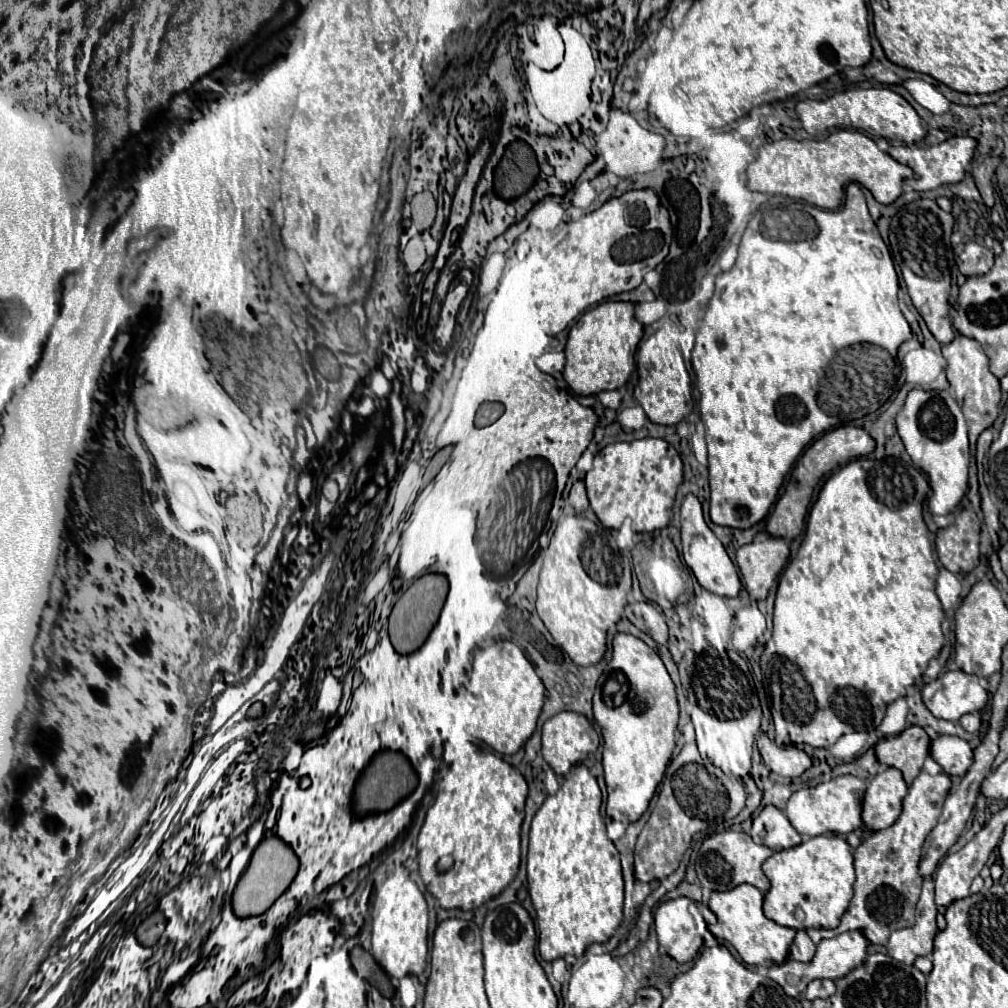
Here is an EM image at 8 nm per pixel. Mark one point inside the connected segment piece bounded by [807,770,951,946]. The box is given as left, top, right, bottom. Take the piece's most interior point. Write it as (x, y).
(887, 882)

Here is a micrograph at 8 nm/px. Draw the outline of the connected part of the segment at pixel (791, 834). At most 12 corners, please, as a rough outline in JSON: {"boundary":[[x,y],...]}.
{"boundary":[[765,806],[751,838],[773,852],[797,846],[801,836],[783,810]]}

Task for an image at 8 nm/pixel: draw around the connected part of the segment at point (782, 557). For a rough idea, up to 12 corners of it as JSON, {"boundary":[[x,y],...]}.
{"boundary":[[781,538],[745,544],[737,566],[751,600],[765,600],[789,560]]}

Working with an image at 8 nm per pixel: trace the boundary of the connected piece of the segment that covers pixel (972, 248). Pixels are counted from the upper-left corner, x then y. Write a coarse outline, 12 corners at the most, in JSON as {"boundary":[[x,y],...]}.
{"boundary":[[967,242],[956,264],[967,278],[991,270],[993,252]]}

